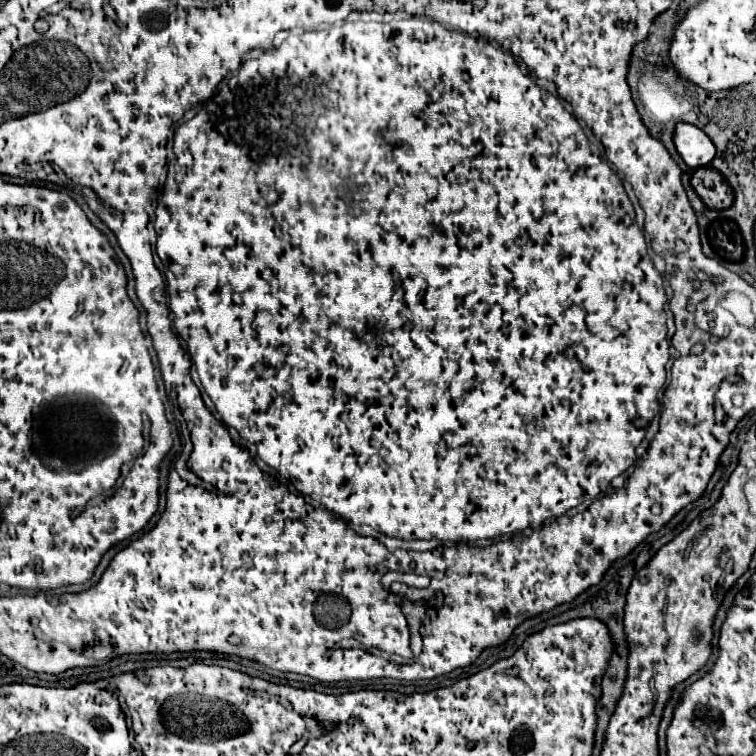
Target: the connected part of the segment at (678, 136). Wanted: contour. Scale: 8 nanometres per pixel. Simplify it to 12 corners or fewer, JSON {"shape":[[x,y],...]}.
{"shape":[[678,124],[674,144],[690,168],[716,156],[712,140],[692,124]]}

